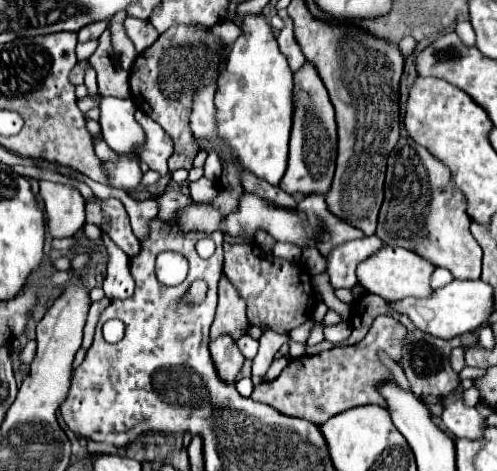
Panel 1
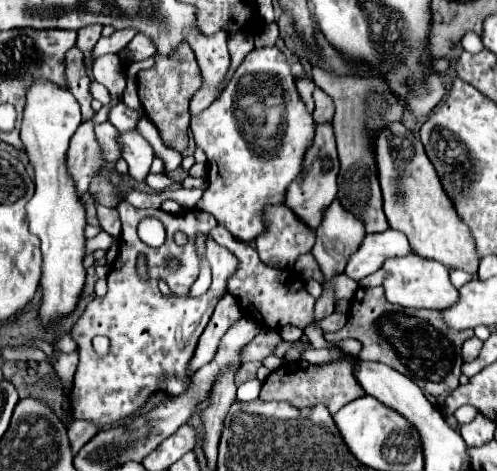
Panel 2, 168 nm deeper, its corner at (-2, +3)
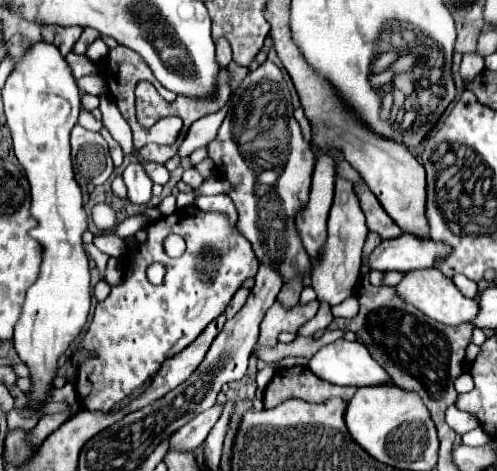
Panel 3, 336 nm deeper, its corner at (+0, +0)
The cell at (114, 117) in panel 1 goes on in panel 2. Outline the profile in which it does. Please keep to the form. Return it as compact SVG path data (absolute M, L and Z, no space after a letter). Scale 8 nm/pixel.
M136 127L130 129L130 131L120 131L118 137L116 137L116 143L120 147L122 159L130 167L128 175L134 181L144 181L144 177L148 175L150 165L154 161L152 145L142 137L142 133Z

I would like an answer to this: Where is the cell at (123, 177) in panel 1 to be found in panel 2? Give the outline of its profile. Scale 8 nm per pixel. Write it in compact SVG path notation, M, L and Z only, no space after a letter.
M150 173L150 175L146 177L146 183L148 183L148 187L152 187L154 191L164 191L166 187L172 185L172 179L170 179L168 175L162 175L162 173L158 173L158 175Z

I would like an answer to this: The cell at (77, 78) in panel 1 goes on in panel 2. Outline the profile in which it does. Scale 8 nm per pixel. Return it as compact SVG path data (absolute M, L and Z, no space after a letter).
M122 29L122 31L116 31L112 37L102 37L96 47L92 49L92 61L90 65L86 65L86 73L92 69L92 63L102 57L104 53L118 53L122 47L126 47L130 43L130 39L136 35L136 29Z

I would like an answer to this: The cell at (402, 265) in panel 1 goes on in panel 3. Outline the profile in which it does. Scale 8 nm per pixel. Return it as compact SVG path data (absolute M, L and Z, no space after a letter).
M426 268L426 270L412 270L406 272L404 280L396 286L398 294L412 304L414 308L418 308L422 314L446 324L446 326L458 326L458 324L466 324L472 322L474 316L478 316L478 300L470 300L466 298L454 284L452 278L444 276L440 270L436 268Z

